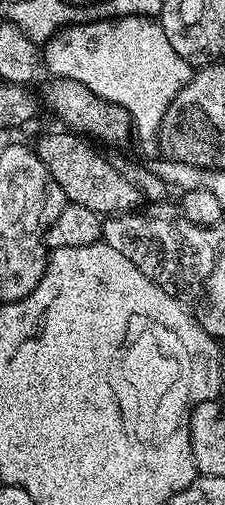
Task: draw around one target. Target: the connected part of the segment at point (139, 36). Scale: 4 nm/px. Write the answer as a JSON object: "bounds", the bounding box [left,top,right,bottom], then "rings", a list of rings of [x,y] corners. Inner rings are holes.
{"bounds":[44,16,192,141],"rings":[[[116,16],[113,19],[92,22],[91,24],[71,24],[59,29],[44,44],[44,68],[54,78],[76,80],[84,84],[94,94],[121,105],[133,120],[136,136],[153,141],[158,127],[164,118],[164,110],[176,98],[180,89],[190,81],[192,66],[168,42],[161,23],[157,19],[144,16]]]}

